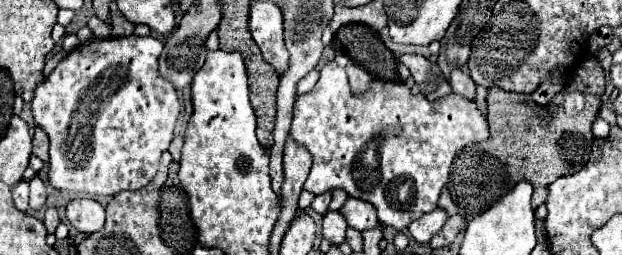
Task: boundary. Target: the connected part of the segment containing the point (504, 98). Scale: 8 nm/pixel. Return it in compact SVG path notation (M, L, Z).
M590 57L580 67L576 67L566 83L566 87L576 87L586 97L586 107L574 117L568 117L562 107L554 107L554 117L550 123L544 125L536 115L524 113L524 95L508 93L500 87L492 87L488 91L488 125L490 137L484 143L472 143L464 147L450 171L448 191L454 203L466 211L466 215L474 217L488 209L492 203L502 199L520 179L526 179L534 185L532 207L536 209L546 201L548 185L554 183L558 177L572 175L580 171L590 157L594 135L590 131L598 111L600 111L600 97L604 93L604 71L600 63Z

